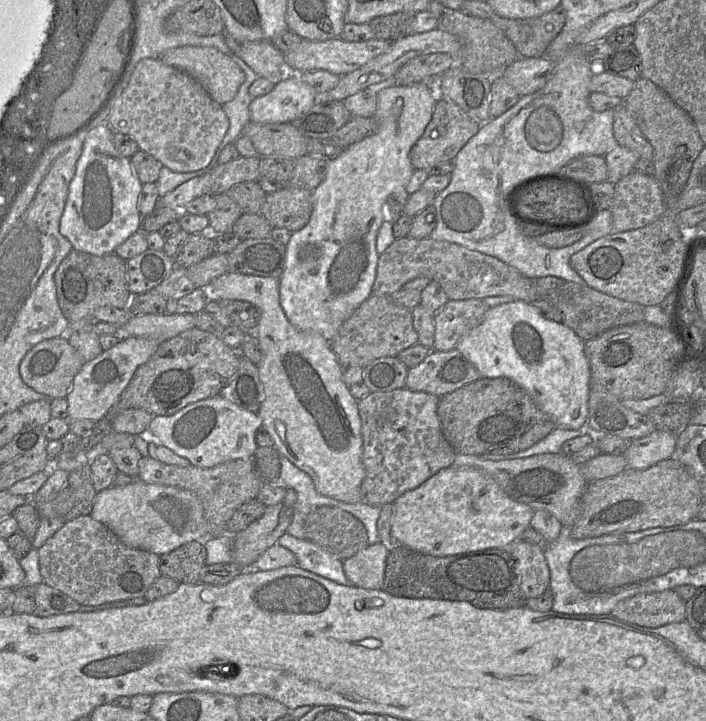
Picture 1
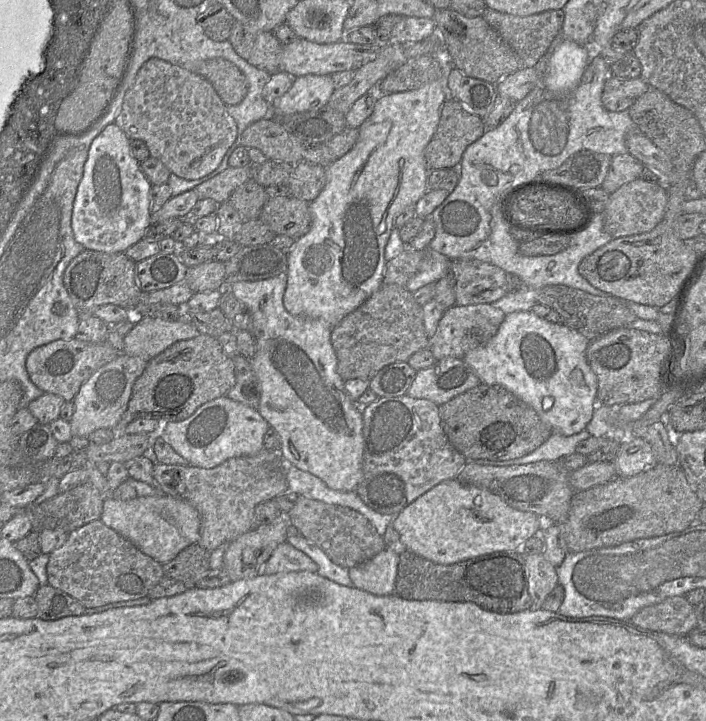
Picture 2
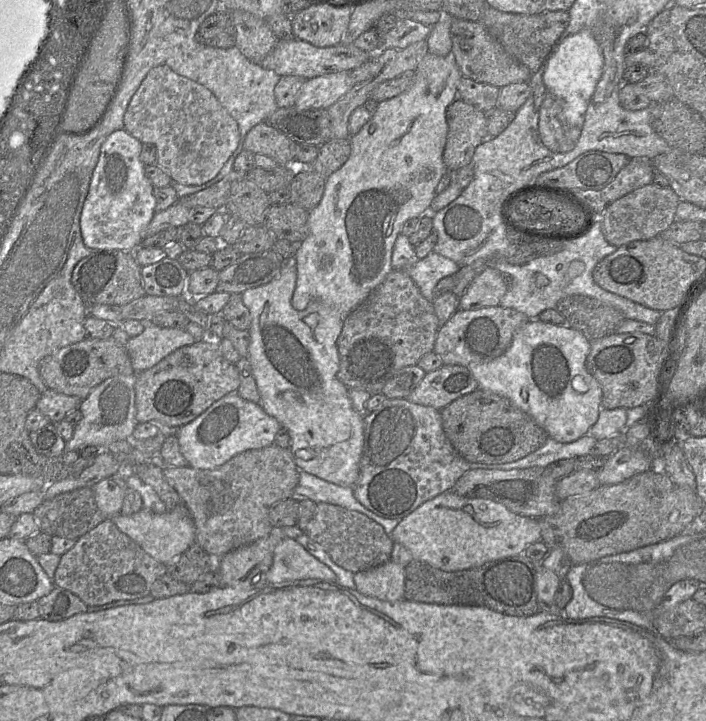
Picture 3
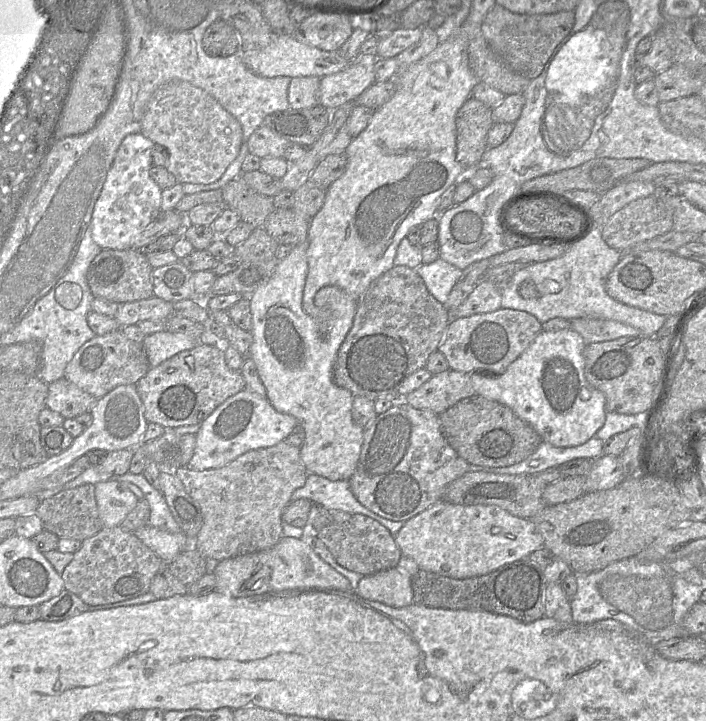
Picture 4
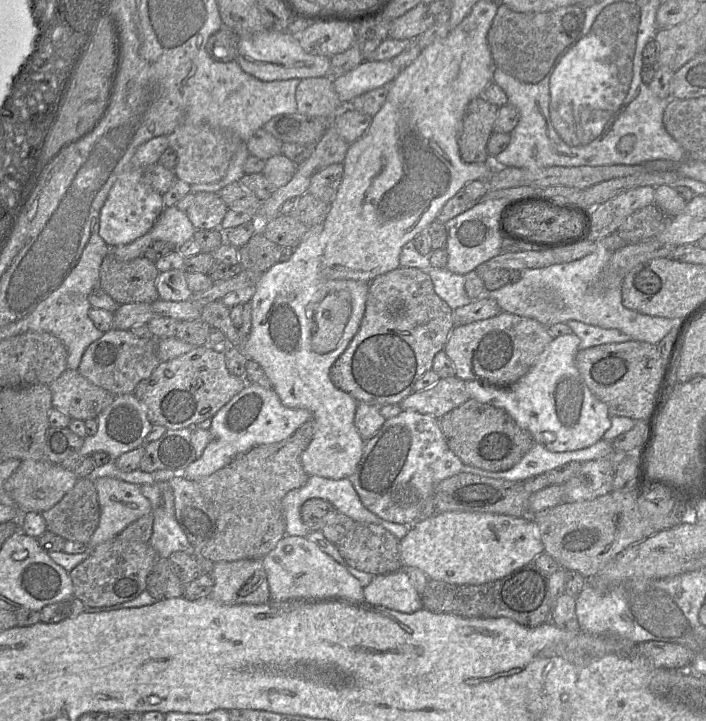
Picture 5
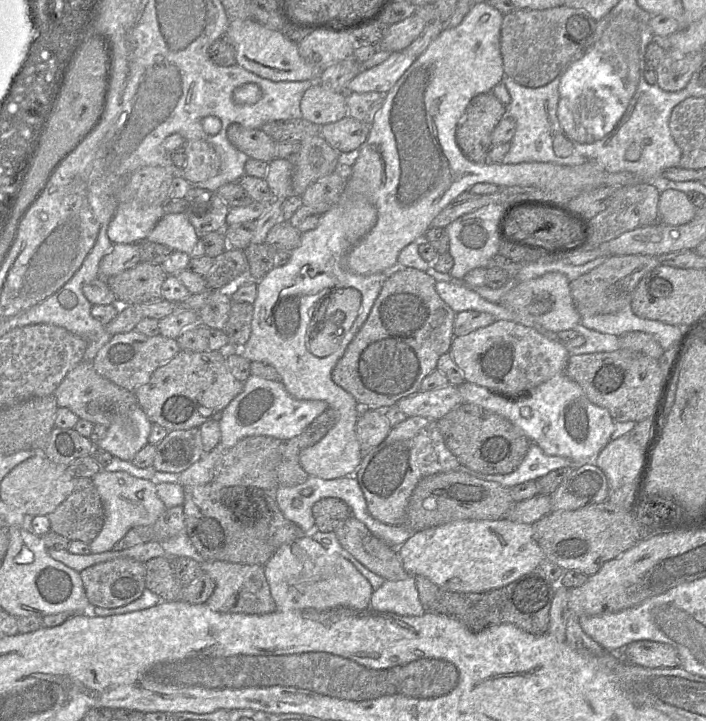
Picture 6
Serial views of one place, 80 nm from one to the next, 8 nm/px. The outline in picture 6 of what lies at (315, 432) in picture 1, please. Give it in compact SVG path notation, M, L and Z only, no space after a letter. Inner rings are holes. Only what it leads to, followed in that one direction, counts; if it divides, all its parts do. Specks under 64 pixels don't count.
M349 158L346 160L345 167L345 187L339 202L322 215L316 228L302 234L299 246L292 251L291 258L286 265L275 266L262 279L256 281L258 288L257 297L253 303L251 335L247 343L240 348L240 355L249 362L263 362L274 367L279 374L279 380L295 399L324 401L330 409L337 412L338 420L335 425L320 441L302 450L299 456L302 469L309 476L323 480L353 476L361 462L361 449L356 435L356 422L361 407L349 393L333 382L331 374L338 360L368 318L384 282L392 273L392 271L384 271L372 275L360 275L351 272L346 267L346 257L350 250L369 233L377 222L377 210L368 198L367 184L361 178L349 175L350 162L348 160ZM345 288L354 288L361 293L362 301L359 313L339 347L328 356L317 357L309 350L309 342L312 337L316 336L313 329L317 325L317 311L320 302L325 295L333 293L328 298L330 300L336 291Z

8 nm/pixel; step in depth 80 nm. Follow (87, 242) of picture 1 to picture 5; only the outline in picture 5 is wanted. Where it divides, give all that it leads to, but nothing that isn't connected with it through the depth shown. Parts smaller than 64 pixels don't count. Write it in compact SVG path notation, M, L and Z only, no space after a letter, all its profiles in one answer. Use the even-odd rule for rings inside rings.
M168 136L155 137L140 145L128 165L128 170L123 172L112 186L100 211L99 225L99 235L108 246L117 247L130 244L149 233L165 209L163 195L145 183L144 172L159 162L162 153L168 147Z

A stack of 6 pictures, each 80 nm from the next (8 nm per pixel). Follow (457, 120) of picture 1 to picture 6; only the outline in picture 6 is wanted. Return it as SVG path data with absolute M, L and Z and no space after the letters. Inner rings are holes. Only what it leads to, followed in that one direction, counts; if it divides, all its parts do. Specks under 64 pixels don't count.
M491 92L471 99L456 129L456 142L468 160L490 163L491 135L506 112L506 106Z

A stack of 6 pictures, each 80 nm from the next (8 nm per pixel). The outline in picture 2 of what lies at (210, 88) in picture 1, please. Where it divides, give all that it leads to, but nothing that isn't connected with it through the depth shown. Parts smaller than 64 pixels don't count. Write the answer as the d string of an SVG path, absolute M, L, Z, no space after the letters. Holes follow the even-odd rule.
M226 59L202 60L191 67L191 72L208 80L227 106L240 103L247 93L245 75L236 65Z

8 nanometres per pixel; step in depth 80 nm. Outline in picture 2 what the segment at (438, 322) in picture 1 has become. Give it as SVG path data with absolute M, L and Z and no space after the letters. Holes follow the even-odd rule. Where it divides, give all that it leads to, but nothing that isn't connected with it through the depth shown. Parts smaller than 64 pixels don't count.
M491 304L453 305L445 310L439 320L429 348L436 360L446 357L463 359L468 351L484 346L496 334L505 316L502 310Z

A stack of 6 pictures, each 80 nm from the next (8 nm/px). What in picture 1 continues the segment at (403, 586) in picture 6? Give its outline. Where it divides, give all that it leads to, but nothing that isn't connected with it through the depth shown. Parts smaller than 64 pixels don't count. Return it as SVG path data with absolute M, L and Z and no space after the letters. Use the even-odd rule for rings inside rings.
M380 541L369 544L343 561L343 570L353 586L380 590L383 586L389 549Z

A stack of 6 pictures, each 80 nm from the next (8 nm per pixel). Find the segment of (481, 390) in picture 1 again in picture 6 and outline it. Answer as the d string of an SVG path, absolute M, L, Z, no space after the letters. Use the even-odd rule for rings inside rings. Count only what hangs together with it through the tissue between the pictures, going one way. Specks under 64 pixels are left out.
M460 404L437 420L448 449L458 462L476 472L502 475L514 472L532 441L516 425L499 414L473 404Z

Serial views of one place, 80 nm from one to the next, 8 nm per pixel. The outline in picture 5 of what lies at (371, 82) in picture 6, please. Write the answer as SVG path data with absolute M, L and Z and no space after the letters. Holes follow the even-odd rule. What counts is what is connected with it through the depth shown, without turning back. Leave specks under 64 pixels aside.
M364 59L354 70L333 79L333 86L343 104L370 90L389 86L402 69L391 60Z

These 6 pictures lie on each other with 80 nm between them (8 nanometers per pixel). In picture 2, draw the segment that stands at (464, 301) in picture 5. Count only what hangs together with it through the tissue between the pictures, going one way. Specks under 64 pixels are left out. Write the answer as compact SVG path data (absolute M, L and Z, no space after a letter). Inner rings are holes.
M430 247L424 250L426 253L421 263L421 270L405 285L406 289L412 293L430 283L436 284L438 280L446 277L451 270L452 260L447 256Z

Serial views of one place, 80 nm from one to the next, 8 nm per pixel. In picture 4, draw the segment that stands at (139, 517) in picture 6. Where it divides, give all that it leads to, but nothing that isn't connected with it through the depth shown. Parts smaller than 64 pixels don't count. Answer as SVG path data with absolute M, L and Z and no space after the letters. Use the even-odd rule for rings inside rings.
M108 480L95 486L95 500L102 528L119 526L127 514L134 509L138 498L124 483Z

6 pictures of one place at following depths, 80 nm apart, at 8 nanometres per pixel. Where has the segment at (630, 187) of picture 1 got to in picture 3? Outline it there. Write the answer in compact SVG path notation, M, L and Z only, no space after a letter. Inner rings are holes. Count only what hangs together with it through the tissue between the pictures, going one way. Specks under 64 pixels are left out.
M654 183L640 187L607 205L601 216L602 233L606 241L616 248L633 241L649 240L668 229L674 222L680 198L670 187Z

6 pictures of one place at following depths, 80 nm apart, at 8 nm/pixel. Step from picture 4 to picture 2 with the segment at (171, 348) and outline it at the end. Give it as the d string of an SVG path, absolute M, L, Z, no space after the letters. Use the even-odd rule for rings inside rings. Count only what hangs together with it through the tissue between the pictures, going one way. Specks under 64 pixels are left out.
M136 318L132 330L123 337L122 352L149 361L174 343L192 339L198 334L196 327L185 320Z

